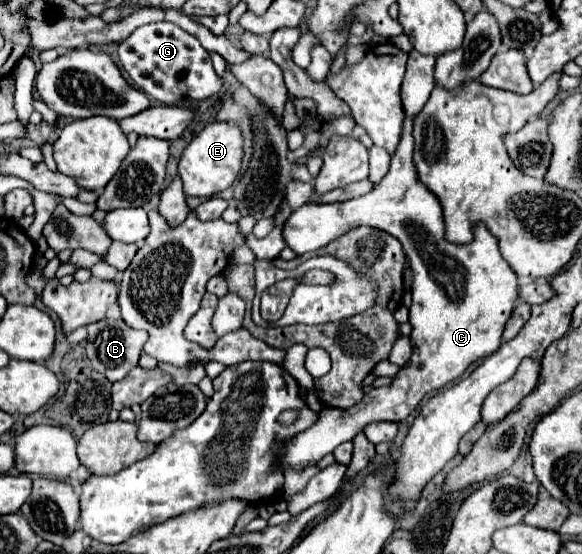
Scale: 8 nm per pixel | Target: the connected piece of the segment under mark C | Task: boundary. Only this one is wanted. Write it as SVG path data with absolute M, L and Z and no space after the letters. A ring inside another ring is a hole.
M417 51L409 53L407 73L401 87L401 99L407 119L401 145L397 147L391 159L389 173L381 179L381 183L367 195L349 199L345 203L305 203L295 209L285 221L285 243L297 255L321 249L335 237L359 225L377 227L401 241L403 251L409 259L409 267L413 271L413 305L409 307L409 323L413 325L413 357L393 379L391 387L373 389L357 405L345 411L325 407L313 427L289 439L285 453L281 453L281 473L285 473L287 467L291 467L293 471L303 471L311 463L317 465L341 443L353 441L353 437L373 421L405 421L427 393L459 379L471 363L495 353L501 347L505 323L513 315L515 303L519 301L517 275L501 257L497 239L489 233L489 229L477 223L473 225L473 241L469 245L453 245L445 239L441 201L437 201L437 195L429 193L429 189L419 183L417 169L413 165L411 117L423 109L435 87L433 65L435 57Z

